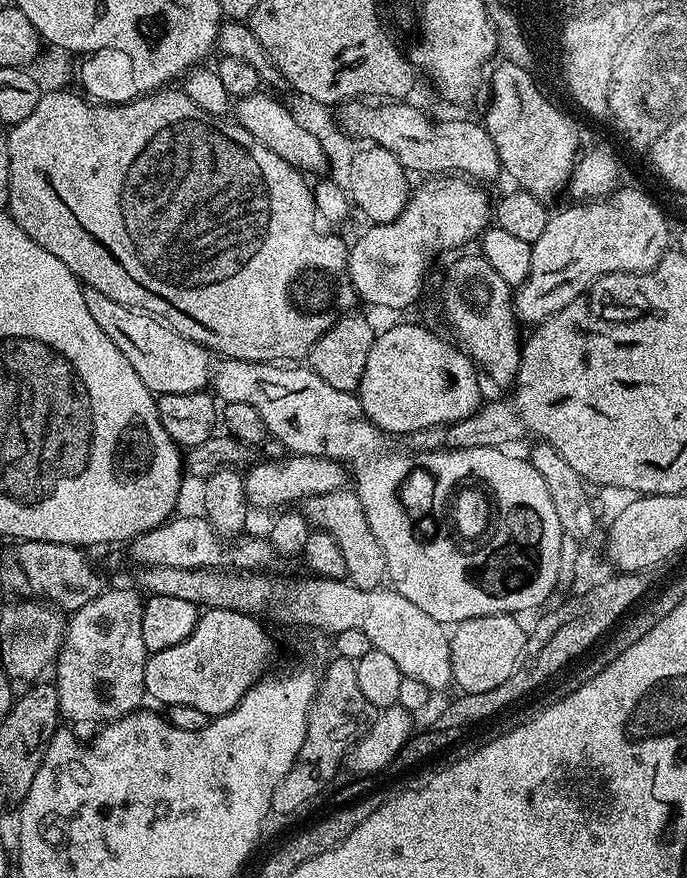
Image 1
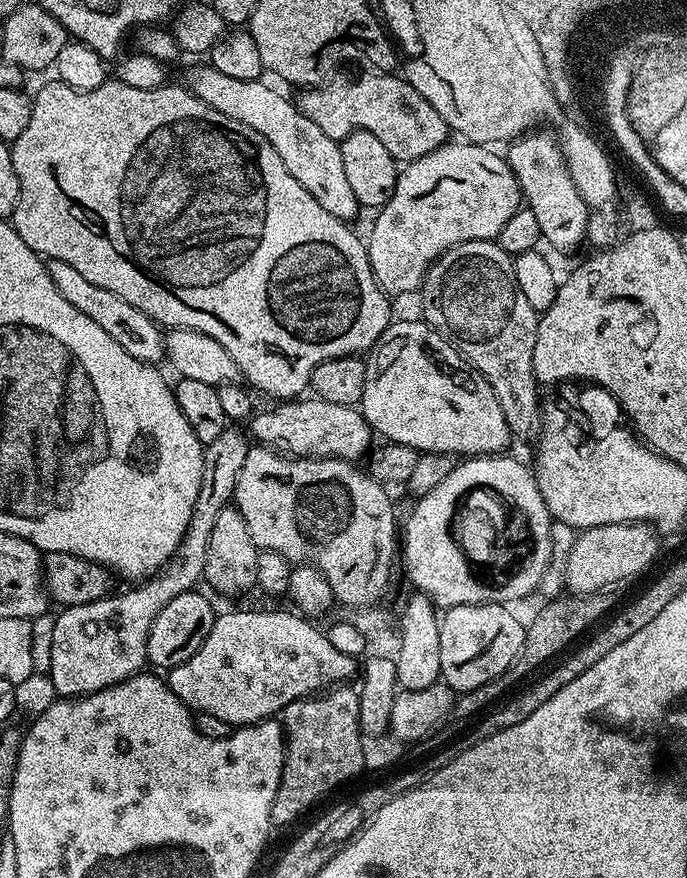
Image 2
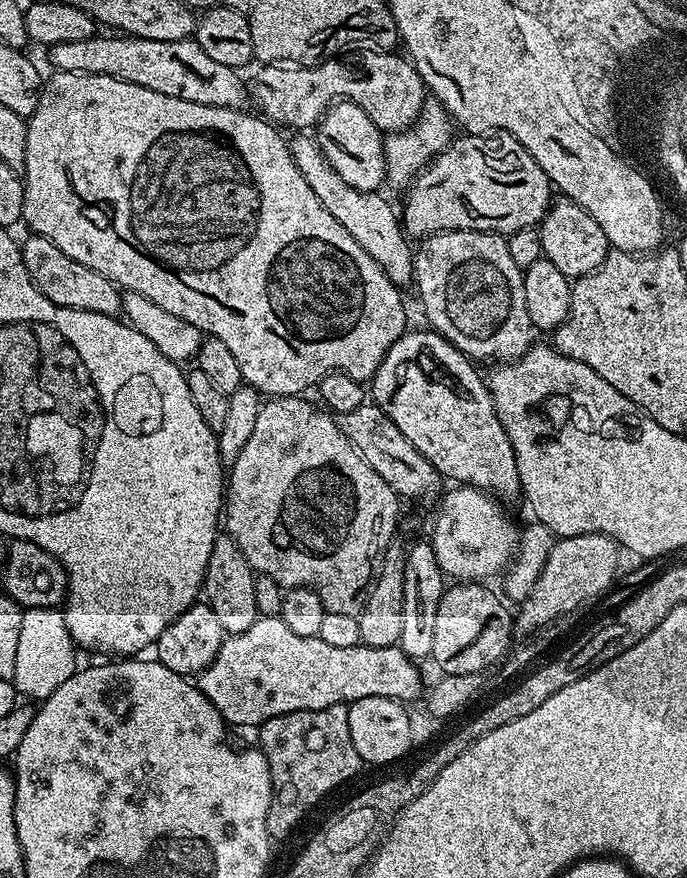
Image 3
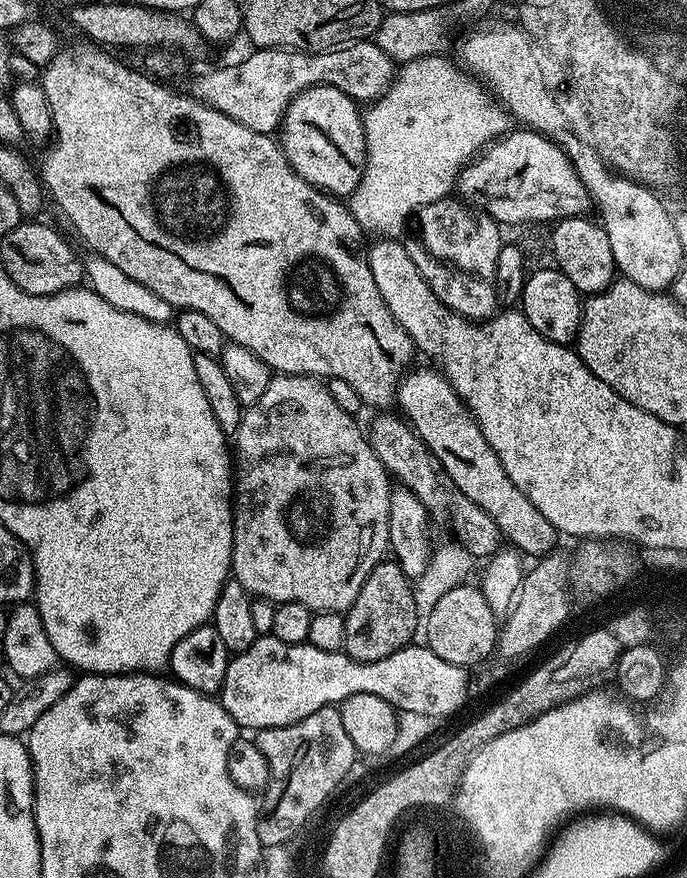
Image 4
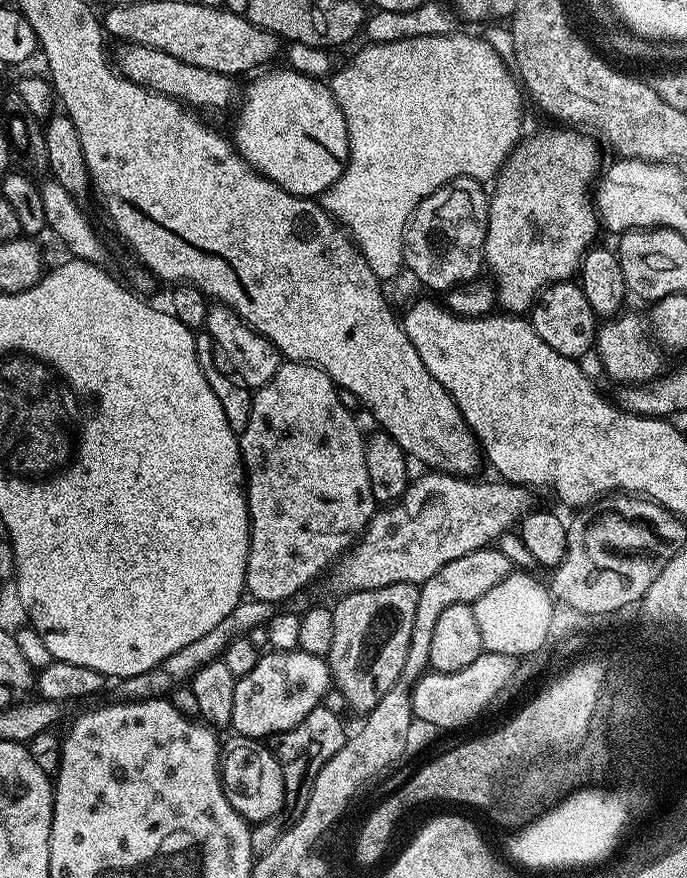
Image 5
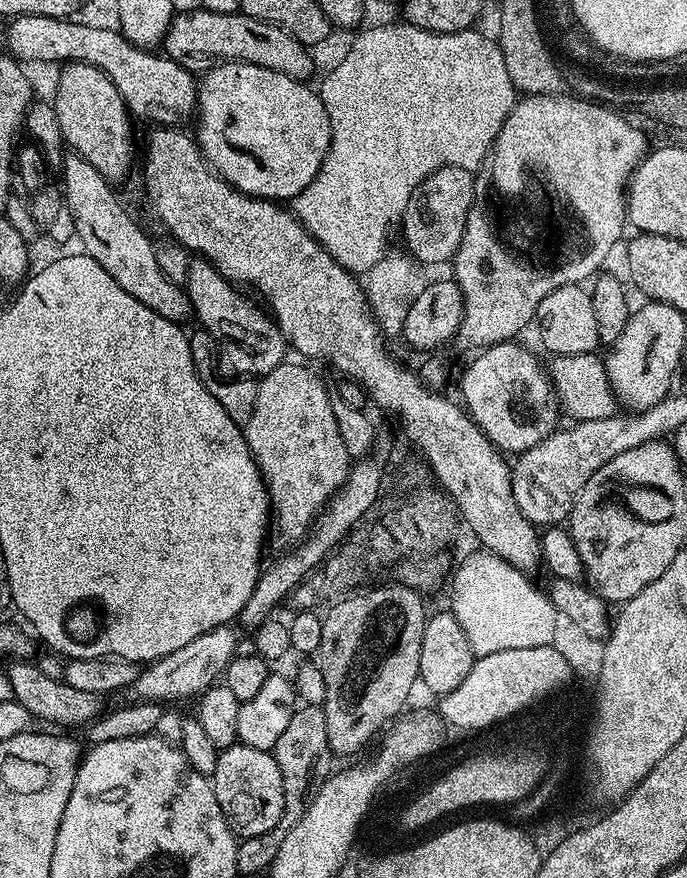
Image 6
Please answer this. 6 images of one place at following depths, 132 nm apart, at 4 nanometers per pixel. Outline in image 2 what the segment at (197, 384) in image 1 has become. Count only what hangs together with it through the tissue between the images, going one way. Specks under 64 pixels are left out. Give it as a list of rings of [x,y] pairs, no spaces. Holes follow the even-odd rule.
[[[48,260],[47,266],[58,294],[62,294],[62,298],[66,298],[66,302],[70,302],[70,306],[74,306],[74,310],[82,310],[82,314],[86,314],[86,318],[94,318],[94,322],[98,322],[98,326],[102,326],[102,330],[106,330],[106,334],[110,334],[110,338],[114,338],[114,342],[118,342],[118,346],[122,346],[122,350],[126,350],[126,354],[154,365],[159,365],[165,359],[165,333],[156,321],[146,314],[142,314],[142,310],[130,306],[130,302],[122,302],[122,298],[118,298],[118,294],[110,294],[110,290],[106,290],[102,286],[94,286],[94,282],[82,278],[79,270],[74,270],[74,266],[57,260]]]

